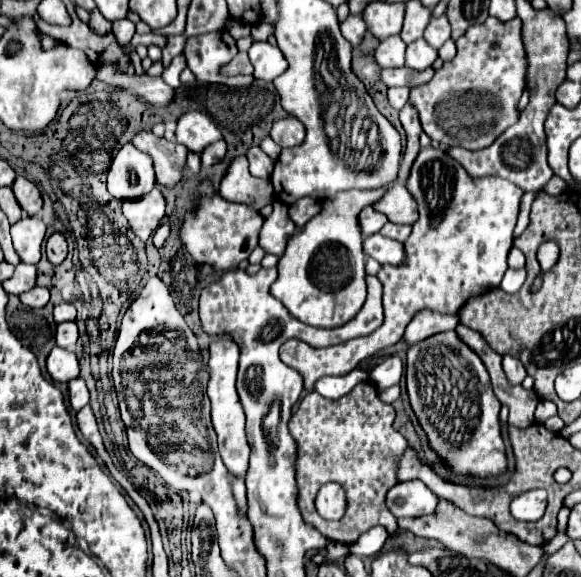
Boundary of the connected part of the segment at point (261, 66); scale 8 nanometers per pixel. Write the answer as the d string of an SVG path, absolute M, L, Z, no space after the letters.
M255 41L249 49L249 59L255 67L255 77L265 81L273 81L287 69L287 61L279 51L279 47L267 41Z

